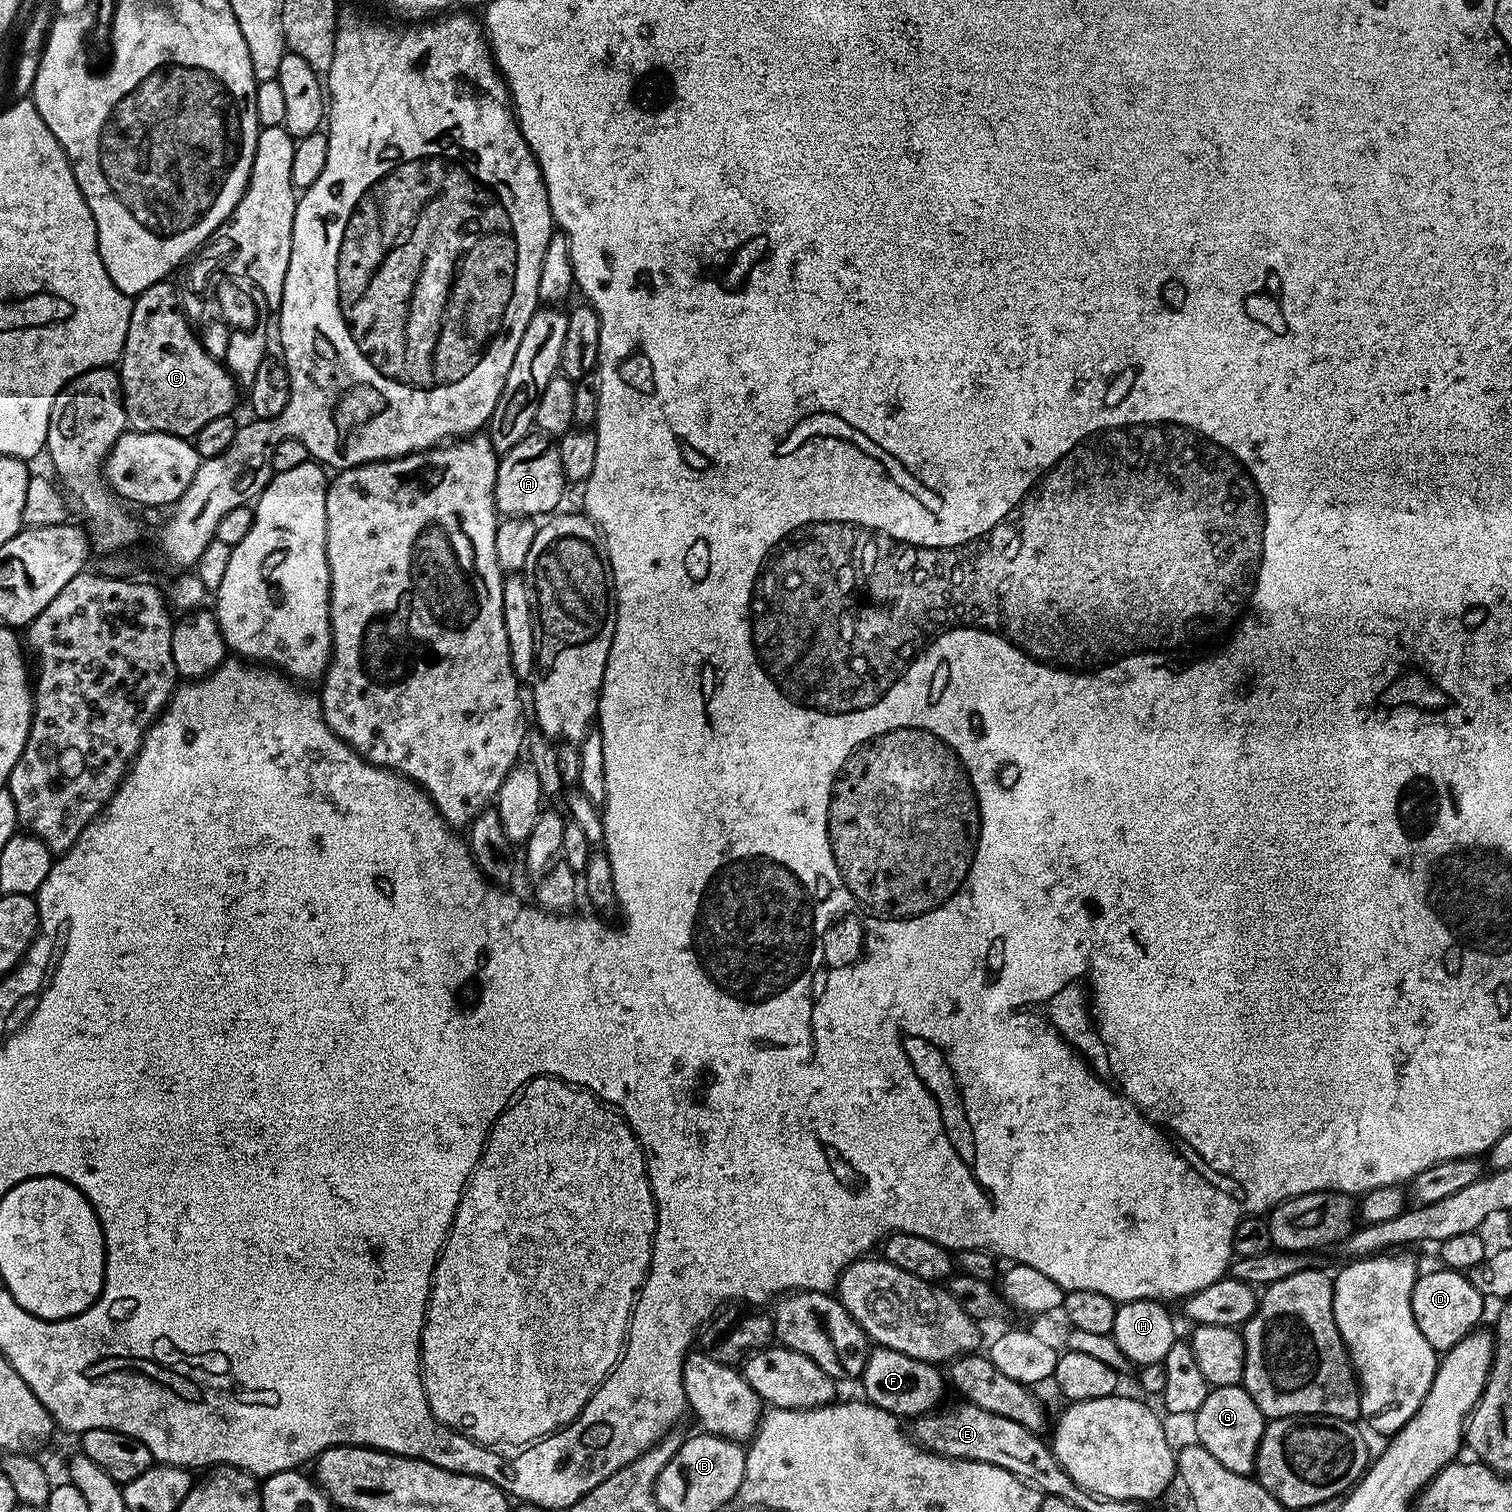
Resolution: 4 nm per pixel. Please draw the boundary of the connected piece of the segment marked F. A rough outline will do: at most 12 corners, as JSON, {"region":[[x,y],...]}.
{"region":[[873,1347],[863,1399],[901,1418],[941,1407],[935,1364]]}

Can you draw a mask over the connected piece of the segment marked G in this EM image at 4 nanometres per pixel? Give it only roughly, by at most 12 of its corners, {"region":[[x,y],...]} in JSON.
{"region":[[1243,1386],[1209,1390],[1195,1439],[1226,1470],[1255,1473],[1266,1417]]}

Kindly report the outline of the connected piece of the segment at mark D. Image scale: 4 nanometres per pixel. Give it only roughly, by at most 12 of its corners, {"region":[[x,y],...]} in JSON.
{"region":[[1463,1271],[1417,1275],[1414,1322],[1443,1354],[1486,1298]]}

